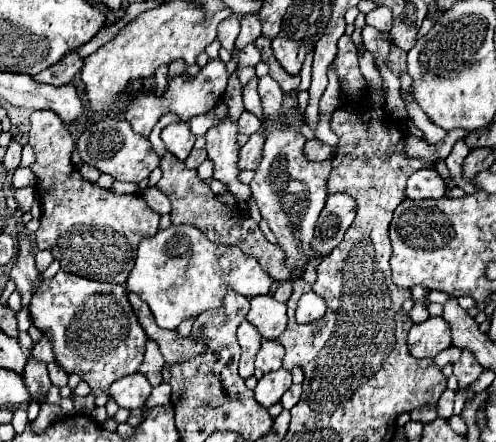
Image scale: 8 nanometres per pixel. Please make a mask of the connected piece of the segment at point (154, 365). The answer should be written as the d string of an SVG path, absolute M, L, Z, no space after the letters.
M147 340L145 360L139 366L139 372L143 372L149 378L151 386L157 386L157 384L163 382L161 380L161 368L163 368L163 364L165 364L165 360L163 360L163 354L159 350L159 344L155 340Z

